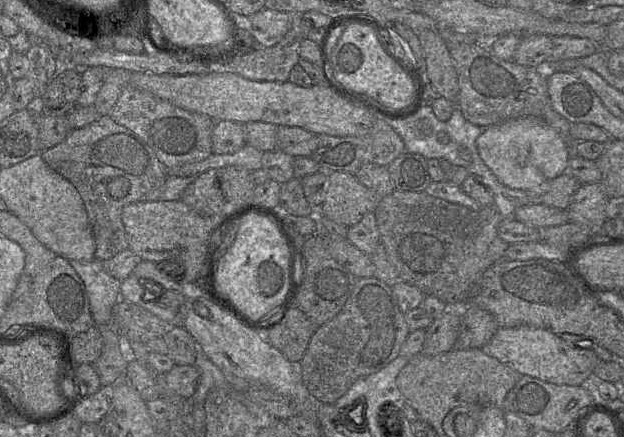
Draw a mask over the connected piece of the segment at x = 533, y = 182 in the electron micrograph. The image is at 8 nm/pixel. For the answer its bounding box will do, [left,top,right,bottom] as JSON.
[476,117,569,202]

